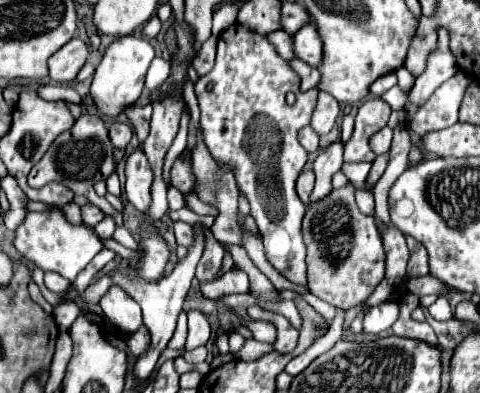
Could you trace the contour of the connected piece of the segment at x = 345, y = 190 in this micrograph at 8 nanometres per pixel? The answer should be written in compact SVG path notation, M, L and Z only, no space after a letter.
M353 185L334 189L327 198L319 200L317 204L311 204L303 218L303 238L307 244L311 292L315 296L327 298L329 304L339 306L343 310L361 304L385 276L385 248L383 248L381 232L379 232L373 216L359 212L359 208L355 204L355 190Z

